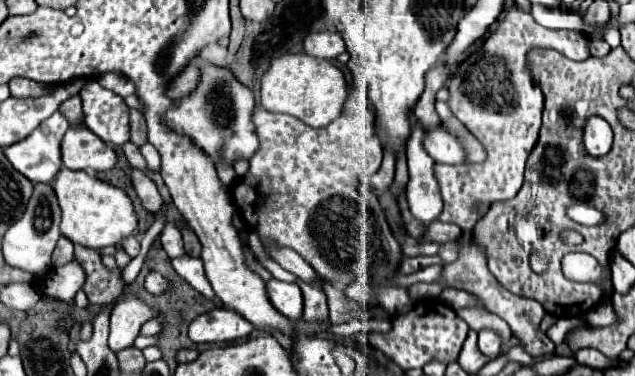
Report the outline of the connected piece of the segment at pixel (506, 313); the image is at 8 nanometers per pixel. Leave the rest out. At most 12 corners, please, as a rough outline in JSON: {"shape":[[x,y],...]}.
{"shape":[[467,241],[443,283],[409,287],[413,301],[443,287],[475,293],[533,355],[554,351],[539,301],[517,297],[489,273]]}

